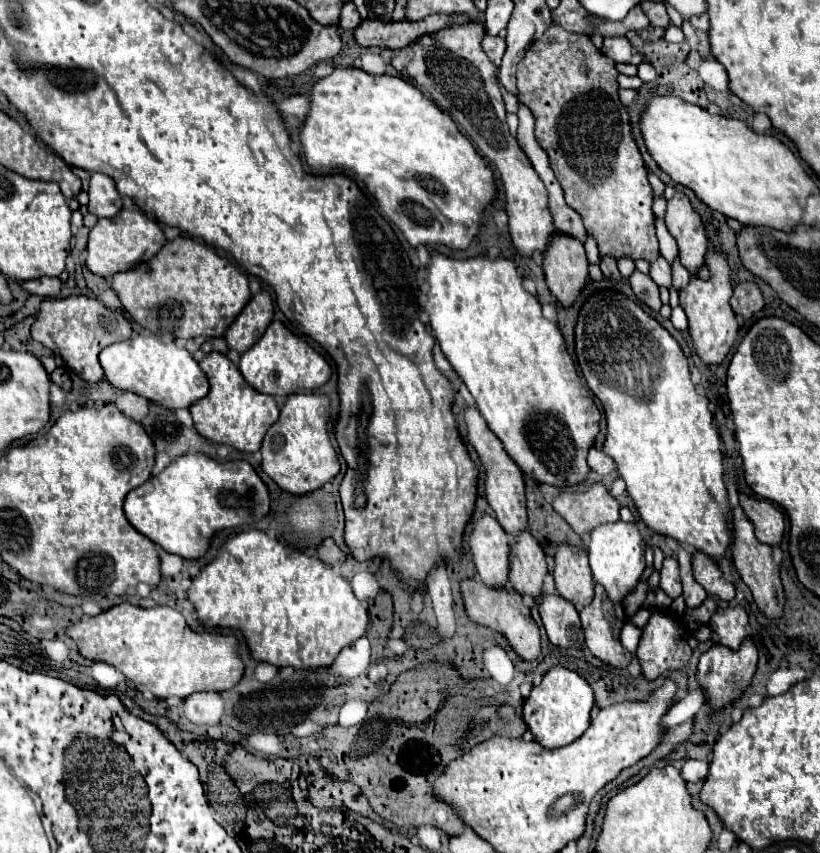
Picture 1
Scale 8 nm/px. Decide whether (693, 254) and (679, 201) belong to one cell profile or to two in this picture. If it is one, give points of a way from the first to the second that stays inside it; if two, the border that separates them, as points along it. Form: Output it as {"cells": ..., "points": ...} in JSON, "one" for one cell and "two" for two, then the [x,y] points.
{"cells":"one","points":[[687,228]]}

